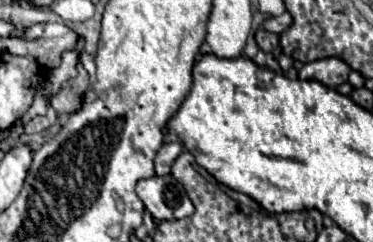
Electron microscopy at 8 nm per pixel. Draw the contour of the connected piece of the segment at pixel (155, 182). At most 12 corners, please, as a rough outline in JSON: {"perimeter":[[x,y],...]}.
{"perimeter":[[152,176],[136,194],[156,220],[186,218],[194,206],[174,176]]}

